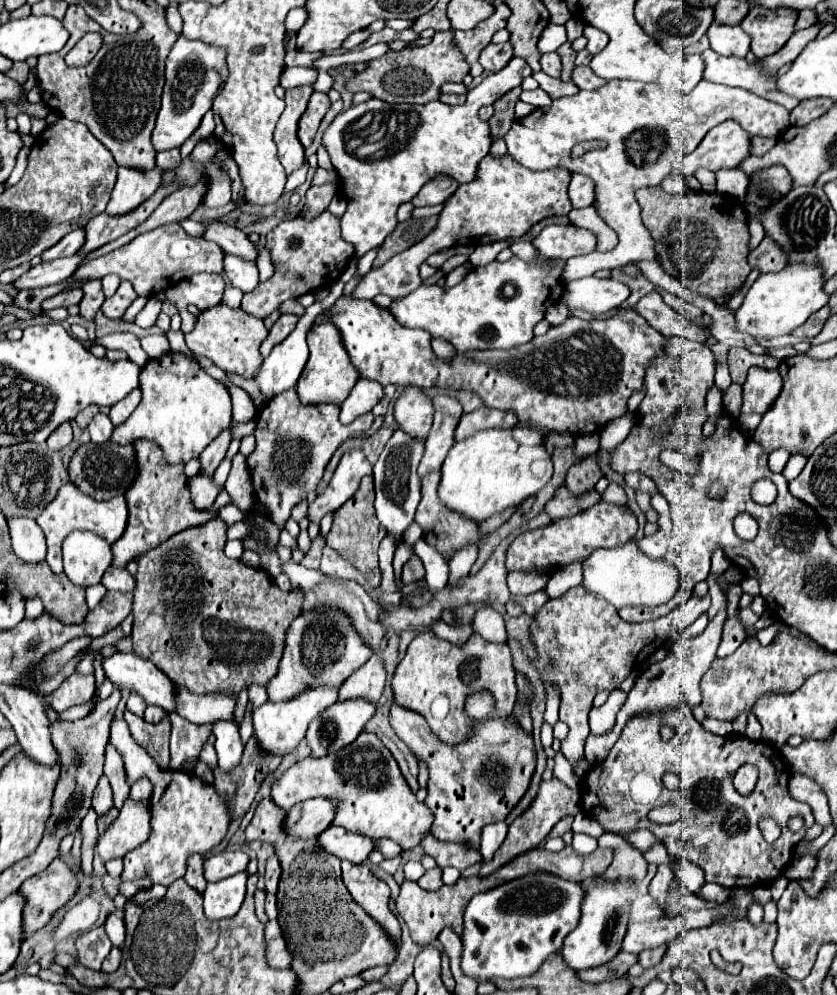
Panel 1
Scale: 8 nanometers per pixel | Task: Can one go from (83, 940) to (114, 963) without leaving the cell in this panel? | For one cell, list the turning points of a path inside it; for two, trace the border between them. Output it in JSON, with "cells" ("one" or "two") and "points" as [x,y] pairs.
{"cells":"two","points":[[101,970],[104,959],[108,957],[109,952],[113,949],[113,946]]}

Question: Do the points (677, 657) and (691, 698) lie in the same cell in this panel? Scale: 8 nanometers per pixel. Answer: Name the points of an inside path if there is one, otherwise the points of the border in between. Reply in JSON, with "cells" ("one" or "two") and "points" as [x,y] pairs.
{"cells":"one","points":[[687,678]]}

